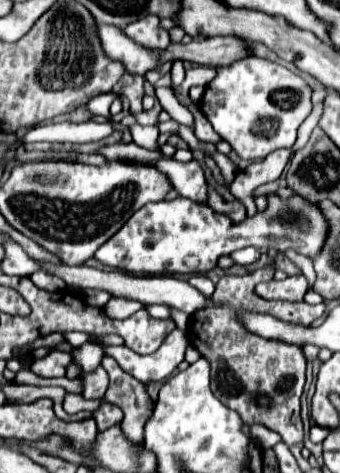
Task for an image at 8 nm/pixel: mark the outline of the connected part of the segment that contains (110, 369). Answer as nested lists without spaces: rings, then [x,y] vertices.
[[[110,356],[102,358],[102,366],[110,376],[110,386],[104,394],[104,400],[110,400],[124,410],[124,438],[132,444],[144,444],[144,426],[154,412],[154,402],[146,392],[146,386],[126,374]]]

